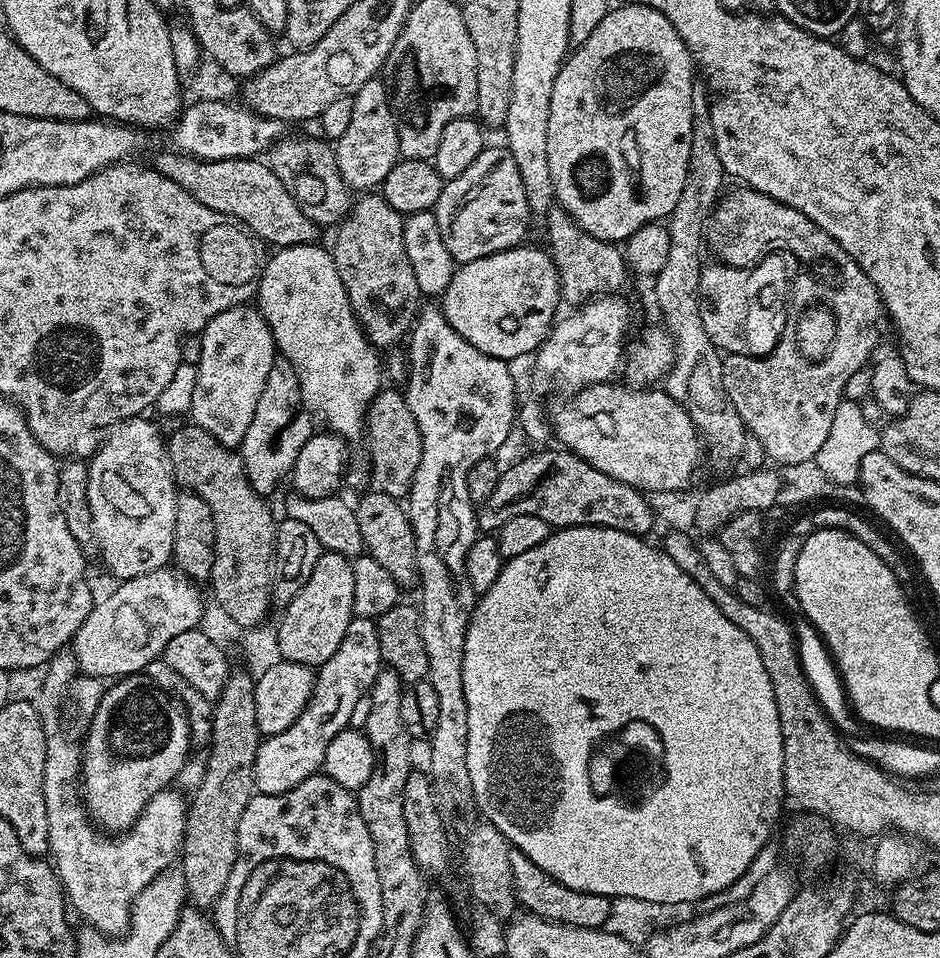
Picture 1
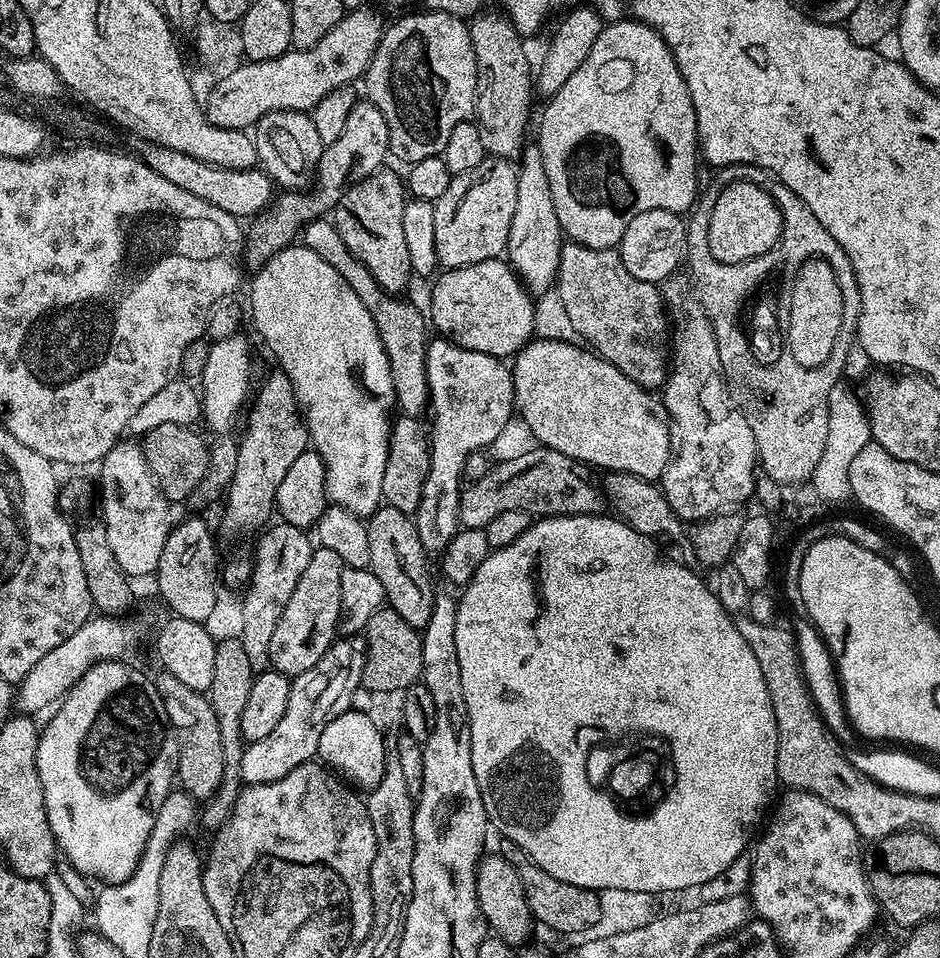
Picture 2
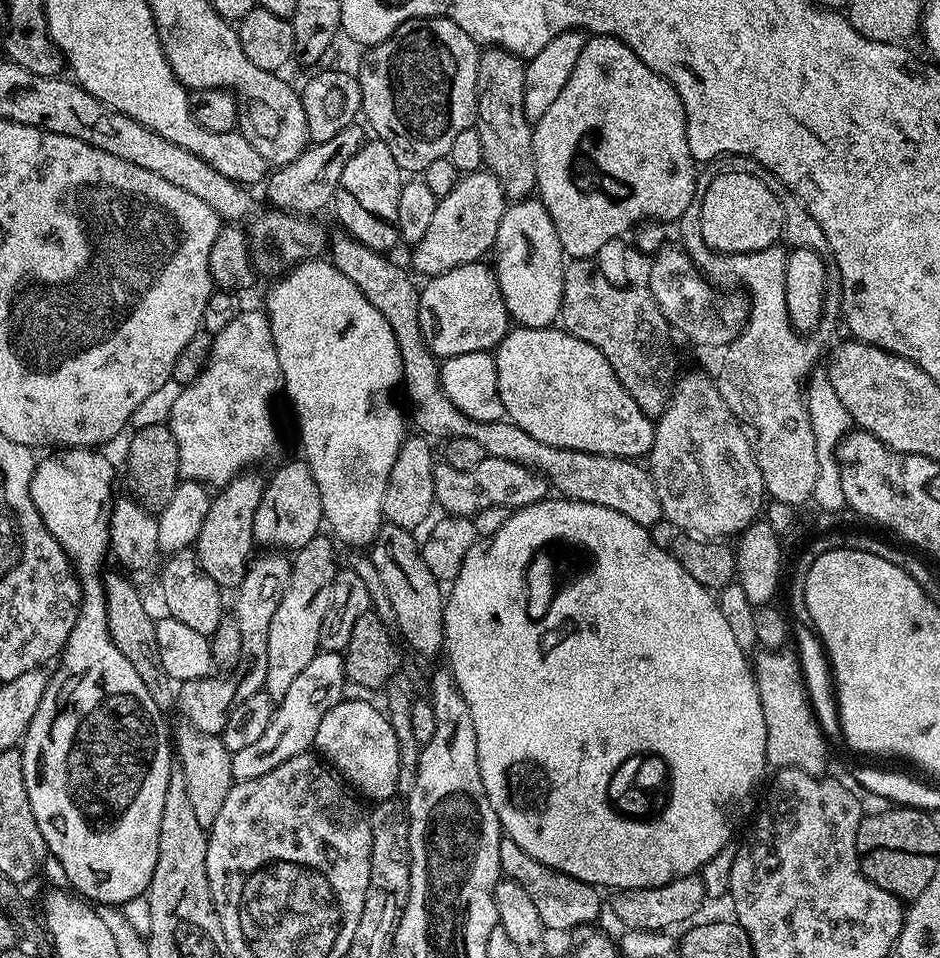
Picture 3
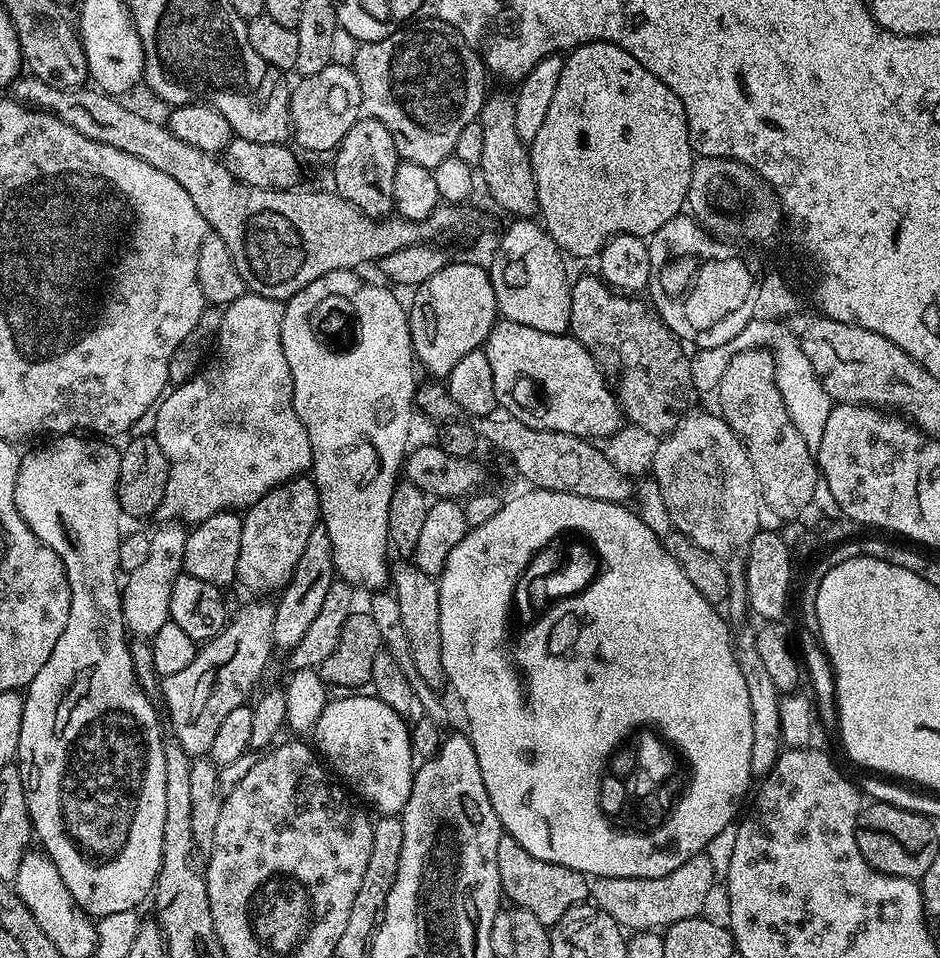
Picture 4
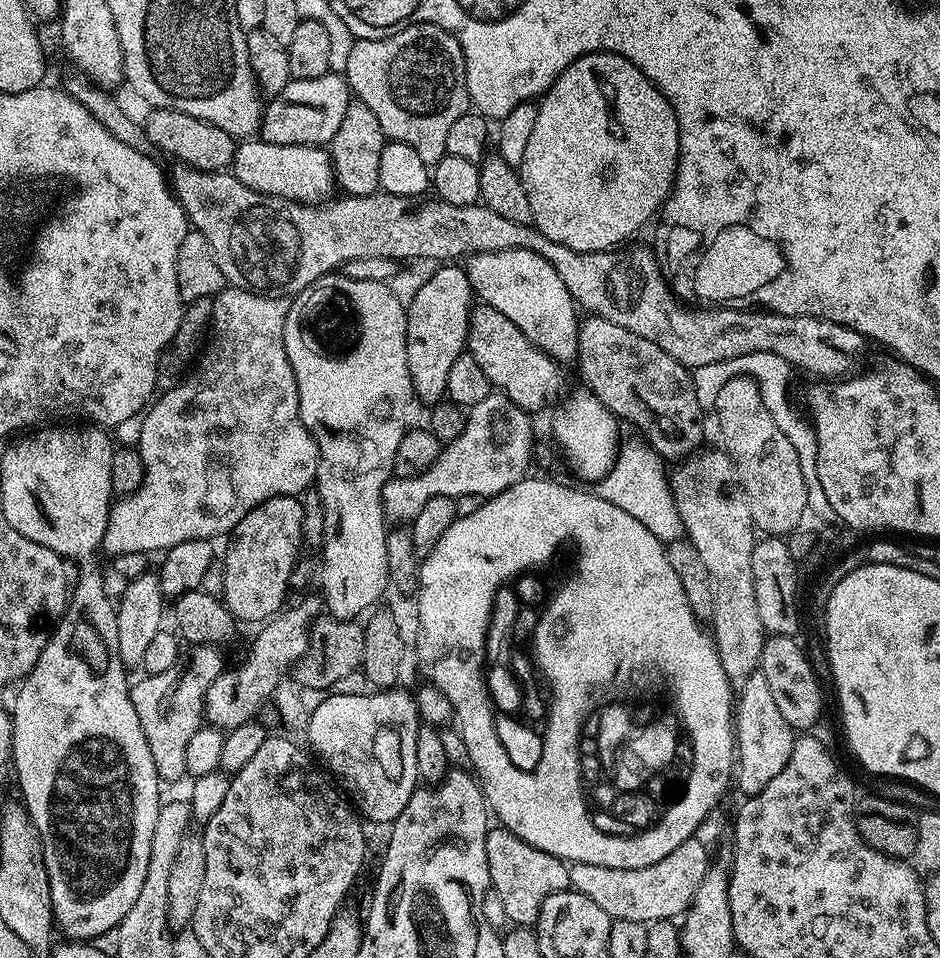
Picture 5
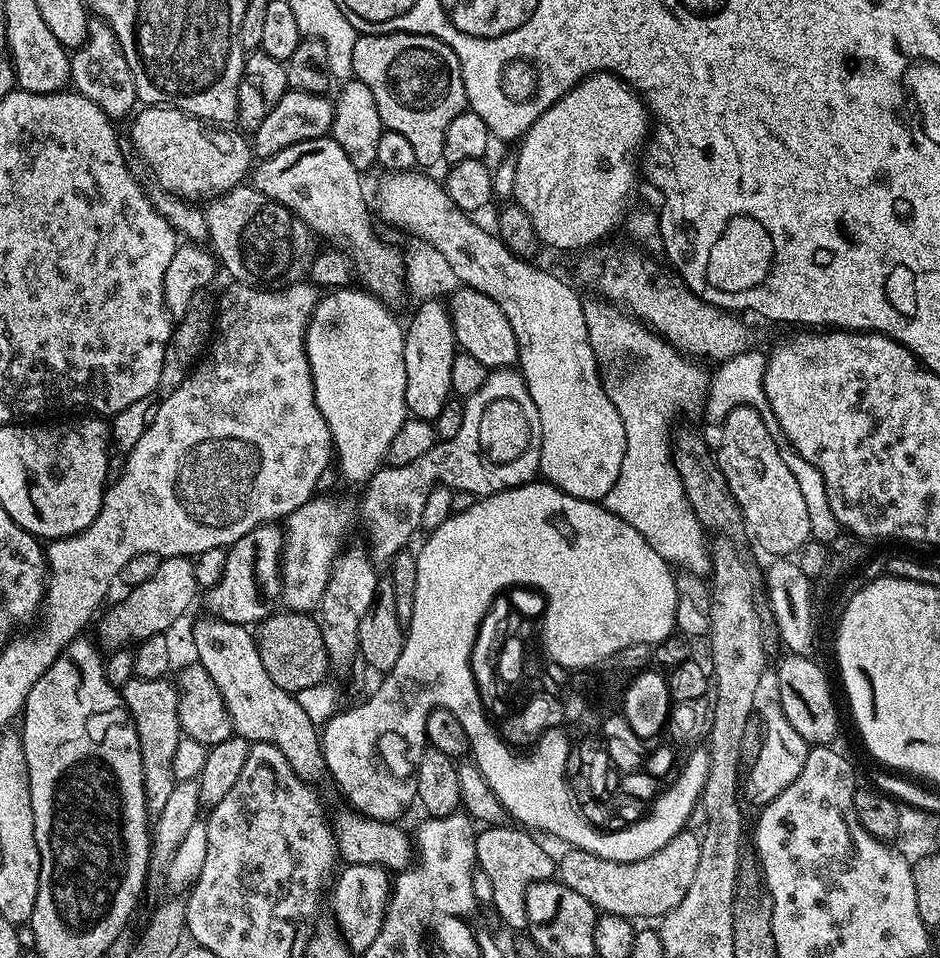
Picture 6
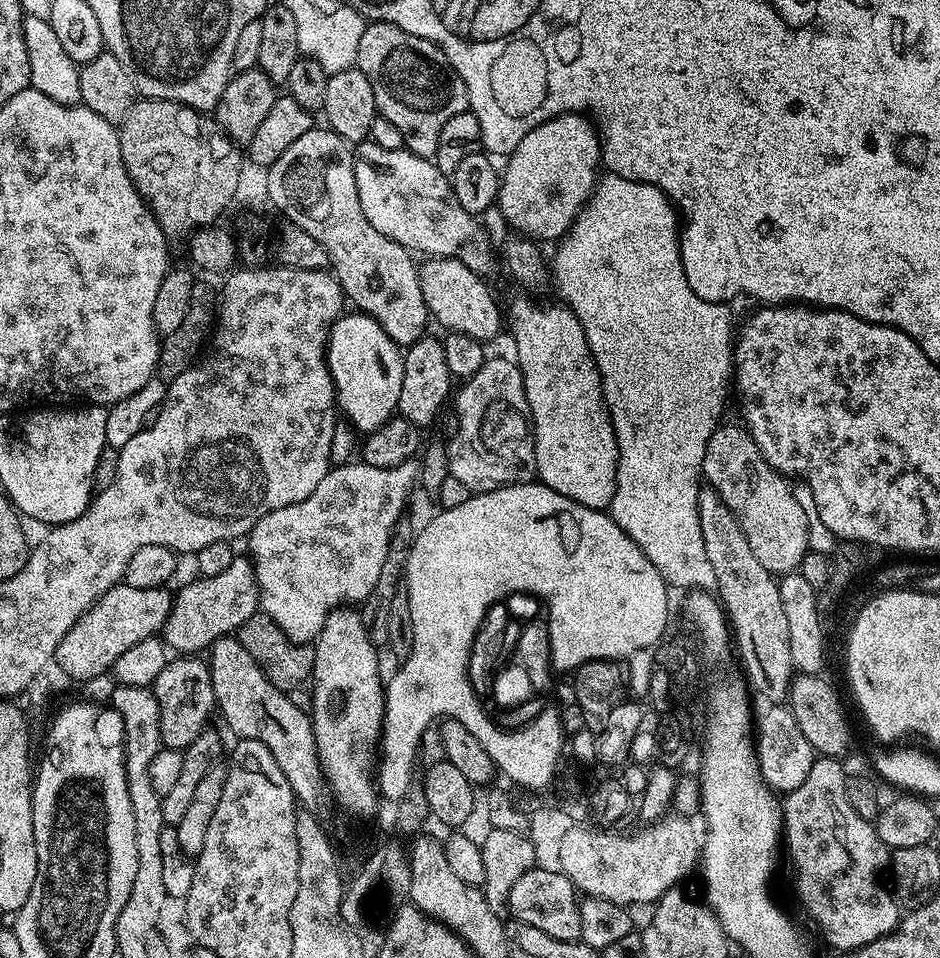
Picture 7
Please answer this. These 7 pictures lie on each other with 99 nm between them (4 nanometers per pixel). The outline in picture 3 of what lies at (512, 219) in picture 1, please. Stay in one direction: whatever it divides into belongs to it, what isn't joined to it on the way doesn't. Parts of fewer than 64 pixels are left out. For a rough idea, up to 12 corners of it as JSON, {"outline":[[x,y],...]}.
{"outline":[[461,175],[437,199],[411,271],[431,278],[496,247],[504,191]]}

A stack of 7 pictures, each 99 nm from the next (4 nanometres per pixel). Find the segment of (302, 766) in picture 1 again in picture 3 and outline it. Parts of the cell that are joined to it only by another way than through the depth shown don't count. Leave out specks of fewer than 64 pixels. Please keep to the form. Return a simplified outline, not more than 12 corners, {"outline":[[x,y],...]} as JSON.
{"outline":[[321,651],[253,745],[235,781],[262,777],[314,745],[342,700],[343,655]]}

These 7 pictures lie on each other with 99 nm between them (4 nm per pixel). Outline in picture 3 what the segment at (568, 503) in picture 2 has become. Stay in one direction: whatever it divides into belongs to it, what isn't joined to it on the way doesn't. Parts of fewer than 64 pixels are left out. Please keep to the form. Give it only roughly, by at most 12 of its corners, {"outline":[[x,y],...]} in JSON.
{"outline":[[485,455],[474,470],[440,462],[435,503],[450,516],[549,499],[518,462]]}

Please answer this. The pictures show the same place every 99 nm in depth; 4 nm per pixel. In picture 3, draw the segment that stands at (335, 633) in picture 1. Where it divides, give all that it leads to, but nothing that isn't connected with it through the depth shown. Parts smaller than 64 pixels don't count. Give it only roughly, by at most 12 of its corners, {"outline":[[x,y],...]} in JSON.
{"outline":[[337,545],[291,557],[270,618],[263,691],[279,702],[321,651]]}

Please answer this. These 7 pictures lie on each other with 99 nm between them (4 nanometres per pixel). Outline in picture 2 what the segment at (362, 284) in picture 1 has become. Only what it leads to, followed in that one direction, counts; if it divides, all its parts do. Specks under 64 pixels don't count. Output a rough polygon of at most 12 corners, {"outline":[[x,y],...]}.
{"outline":[[401,173],[349,183],[334,223],[378,286],[414,276]]}

